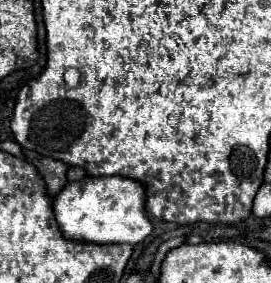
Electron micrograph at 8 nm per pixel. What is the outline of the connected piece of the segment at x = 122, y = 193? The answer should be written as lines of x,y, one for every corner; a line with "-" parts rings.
118,176
70,182
54,198
54,216
64,238
72,242
138,244
152,232
152,224
142,208
142,184
120,180

